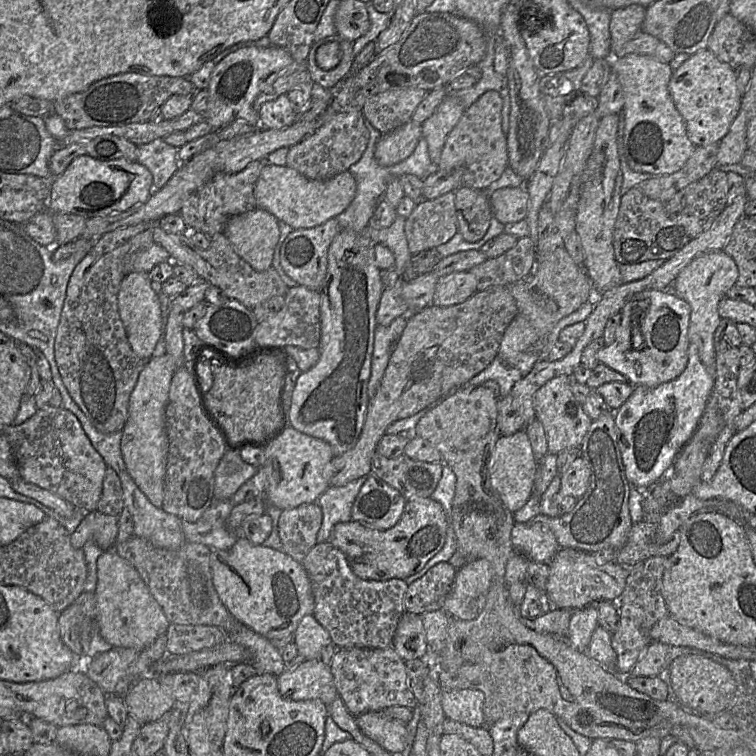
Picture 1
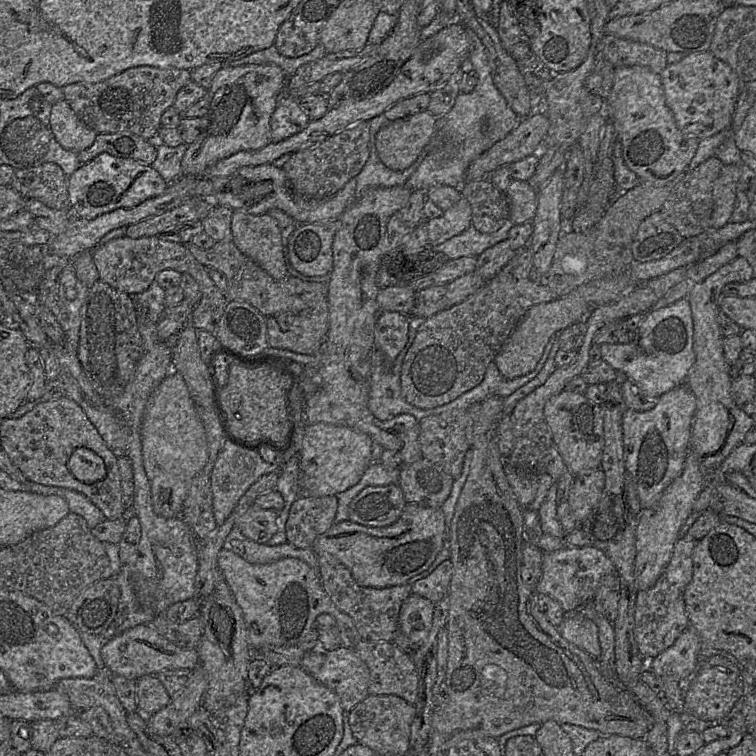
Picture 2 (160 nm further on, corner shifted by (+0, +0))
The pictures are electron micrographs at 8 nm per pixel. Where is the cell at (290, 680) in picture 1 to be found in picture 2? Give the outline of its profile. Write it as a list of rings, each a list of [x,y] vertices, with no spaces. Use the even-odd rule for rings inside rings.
[[[341,647],[324,653],[322,666],[312,674],[335,692],[345,712],[352,710],[368,695],[369,671],[353,648]]]

